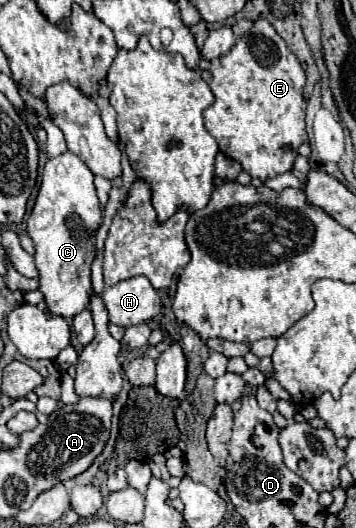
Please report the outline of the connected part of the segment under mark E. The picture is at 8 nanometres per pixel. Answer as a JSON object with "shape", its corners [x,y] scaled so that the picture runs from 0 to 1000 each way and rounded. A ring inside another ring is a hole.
{"shape":[[[719,38],[702,64],[685,64],[635,106],[596,114],[596,155],[590,167],[601,174],[601,197],[579,205],[573,231],[579,246],[607,261],[618,288],[669,303],[680,318],[736,345],[820,322],[820,311],[837,295],[837,277],[865,269],[860,239],[854,239],[854,186],[848,167],[860,155],[854,133],[837,110],[815,98],[803,80],[775,64],[753,38]]]}

